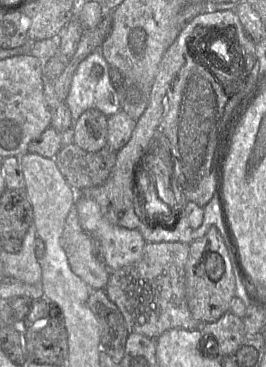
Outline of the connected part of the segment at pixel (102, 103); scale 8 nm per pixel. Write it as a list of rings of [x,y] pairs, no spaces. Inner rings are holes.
[[[94,51],[78,65],[65,100],[74,122],[88,109],[98,109],[107,117],[120,111],[117,90],[110,80],[110,66],[100,51]]]

